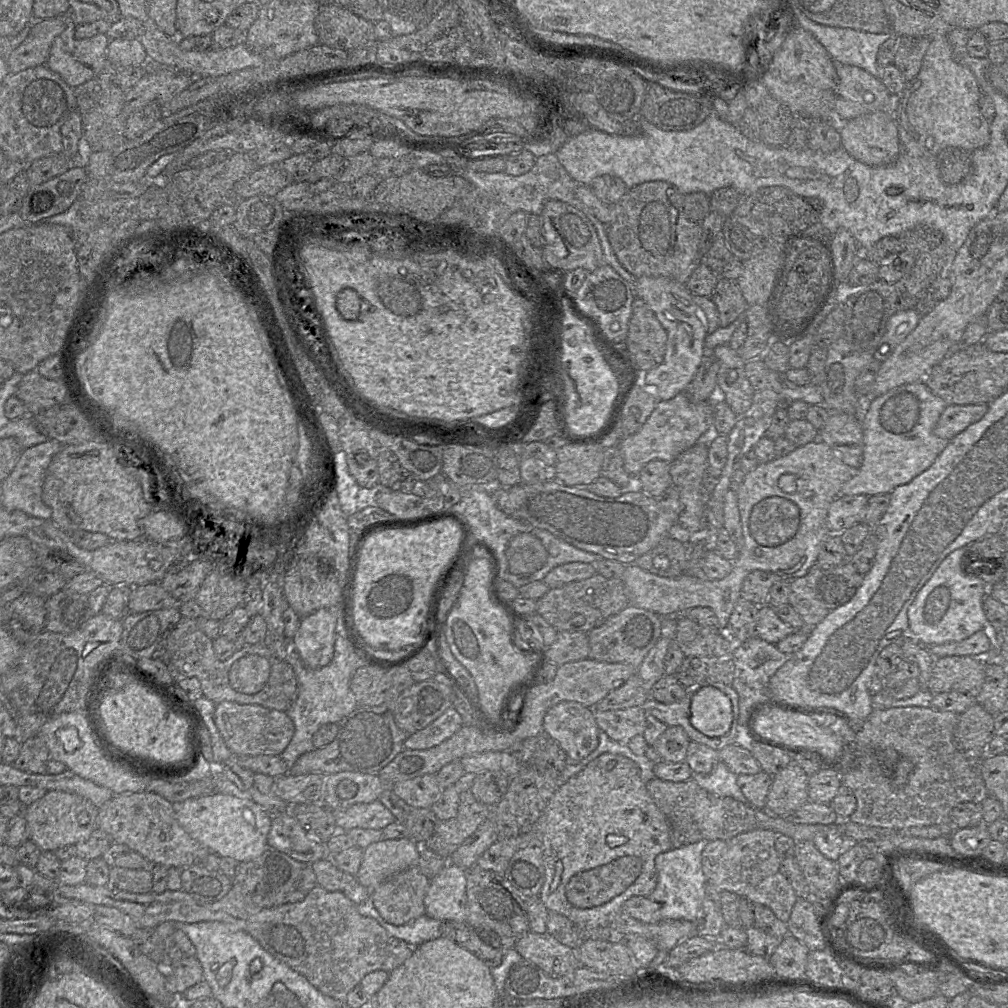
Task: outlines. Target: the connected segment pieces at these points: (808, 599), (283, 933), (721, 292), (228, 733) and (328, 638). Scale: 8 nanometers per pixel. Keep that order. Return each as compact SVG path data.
M815 565L805 576L789 584L788 604L797 611L806 626L816 626L830 612L817 595L817 584L822 574L823 570Z
M58 881L57 892L69 899L77 899L94 905L115 907L129 915L136 923L136 926L142 928L155 928L166 921L181 923L223 922L229 927L250 934L273 957L303 975L323 994L340 1002L344 1002L347 994L359 985L365 975L376 970L390 972L403 964L414 951L414 947L390 935L377 921L361 915L357 910L357 905L345 896L343 891L332 892L320 886L315 886L301 901L265 909L249 905L238 885L233 885L223 898L211 903L196 900L183 890L171 891L166 889L162 893L150 891L144 894L135 894L126 891L113 891L106 885L94 886L86 882L78 885L65 885Z
M719 278L710 298L716 305L722 327L736 321L748 306L736 280Z
M221 702L215 706L214 722L224 743L234 756L280 756L294 734L294 724L286 712L260 705Z
M320 608L301 618L292 642L307 668L320 669L333 659L336 635L337 608Z

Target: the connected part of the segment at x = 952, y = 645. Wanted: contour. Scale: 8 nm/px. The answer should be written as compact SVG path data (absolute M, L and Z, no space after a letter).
M983 630L958 641L925 646L934 658L947 656L985 656L990 649L990 640Z

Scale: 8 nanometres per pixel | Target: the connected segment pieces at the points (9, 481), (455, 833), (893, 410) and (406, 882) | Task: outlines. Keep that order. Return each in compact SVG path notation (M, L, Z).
M47 440L41 444L24 449L10 475L1 483L3 508L8 511L19 510L32 517L50 520L51 509L42 501L42 488L47 468L52 458L64 445L56 440Z
M470 790L459 794L459 807L457 815L447 821L439 821L432 836L424 843L419 844L428 848L444 859L450 859L459 846L469 838L475 830L491 817L491 808L477 801Z
M924 381L904 384L872 397L863 406L863 462L841 488L840 495L875 496L891 493L929 468L949 440L934 434L940 415L948 404L934 395Z
M417 866L401 871L371 889L370 899L381 917L393 925L404 925L425 914L424 898L429 888L428 879Z

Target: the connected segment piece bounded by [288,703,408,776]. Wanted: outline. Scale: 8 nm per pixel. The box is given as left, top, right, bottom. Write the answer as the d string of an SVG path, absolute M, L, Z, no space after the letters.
M391 703L375 707L357 707L338 723L336 738L330 744L303 754L289 769L288 774L300 776L309 773L335 774L345 771L378 774L404 750L407 736L396 725Z

